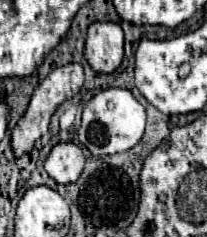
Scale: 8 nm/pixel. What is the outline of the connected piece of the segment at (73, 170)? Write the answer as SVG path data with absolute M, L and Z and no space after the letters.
M58 143L50 149L44 161L44 169L52 179L56 179L56 183L72 183L84 169L84 153L74 143Z

